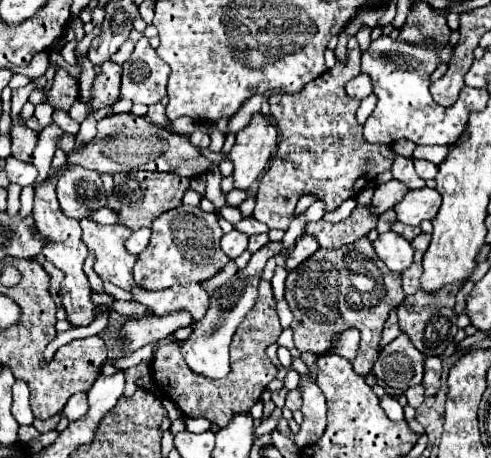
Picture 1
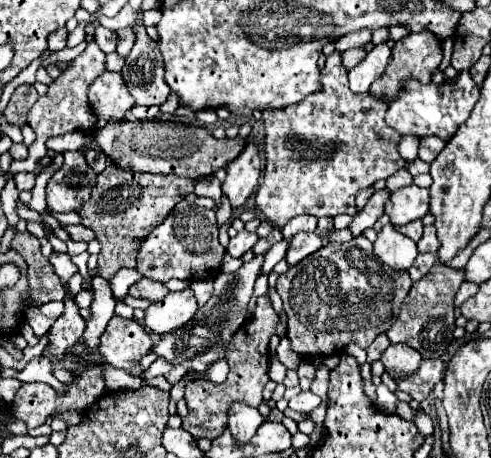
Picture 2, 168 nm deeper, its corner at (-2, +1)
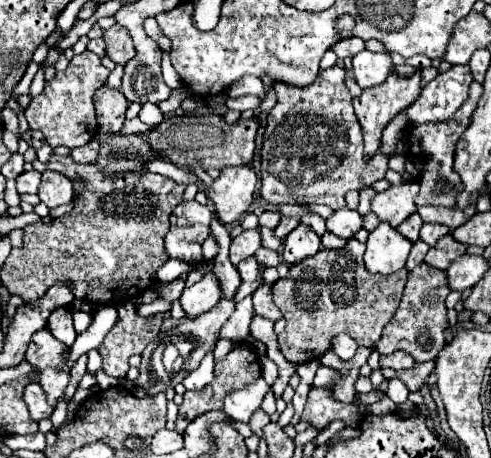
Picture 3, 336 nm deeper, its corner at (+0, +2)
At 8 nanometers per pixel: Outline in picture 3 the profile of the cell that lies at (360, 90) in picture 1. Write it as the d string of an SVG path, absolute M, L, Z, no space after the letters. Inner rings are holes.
M362 50L352 58L354 64L354 76L360 88L370 88L376 84L382 84L388 74L392 72L392 58L386 52L368 52Z

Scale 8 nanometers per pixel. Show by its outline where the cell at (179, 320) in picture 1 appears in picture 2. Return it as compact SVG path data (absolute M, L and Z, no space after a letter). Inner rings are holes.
M190 289L168 293L168 297L146 309L144 325L156 335L166 335L184 327L194 317L196 309L196 297Z

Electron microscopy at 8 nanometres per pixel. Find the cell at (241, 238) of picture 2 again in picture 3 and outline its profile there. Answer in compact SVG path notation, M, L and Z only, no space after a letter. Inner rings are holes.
M244 230L240 236L232 238L230 244L230 262L236 266L240 260L254 256L254 252L262 246L262 236L258 230Z

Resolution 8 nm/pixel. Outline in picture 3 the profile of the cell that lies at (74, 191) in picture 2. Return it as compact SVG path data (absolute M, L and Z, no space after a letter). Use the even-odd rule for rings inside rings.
M46 170L42 174L42 184L38 188L40 202L44 202L48 208L56 208L60 204L68 204L74 198L74 188L72 182L62 176L60 172Z

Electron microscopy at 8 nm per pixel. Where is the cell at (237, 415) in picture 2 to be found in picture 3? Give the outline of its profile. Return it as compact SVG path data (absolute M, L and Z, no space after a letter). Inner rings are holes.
M258 378L250 384L246 384L246 388L228 394L224 400L226 416L230 416L232 420L238 420L238 422L248 422L252 412L256 412L260 408L268 390L270 390L270 386L264 382L264 378Z

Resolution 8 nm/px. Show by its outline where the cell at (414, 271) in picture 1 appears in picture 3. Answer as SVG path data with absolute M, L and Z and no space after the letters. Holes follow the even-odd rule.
M416 240L414 242L414 246L412 246L412 250L410 250L410 256L408 256L408 262L406 262L406 270L408 272L412 272L416 266L420 266L422 262L424 262L424 256L426 256L426 252L428 252L428 244L426 242L422 242L422 240Z

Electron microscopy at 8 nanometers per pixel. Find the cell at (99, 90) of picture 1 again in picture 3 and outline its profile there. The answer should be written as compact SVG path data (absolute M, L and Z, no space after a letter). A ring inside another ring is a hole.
M102 86L94 94L96 116L98 116L98 132L100 134L116 134L124 124L124 112L128 108L128 100L120 90L112 90Z

